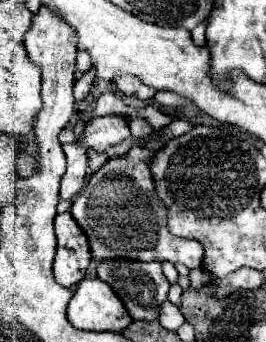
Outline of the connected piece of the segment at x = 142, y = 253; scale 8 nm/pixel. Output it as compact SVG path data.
M134 147L128 151L128 155L110 159L100 171L96 171L94 175L88 177L88 183L74 199L70 213L86 233L94 261L126 257L126 259L136 259L136 261L170 261L174 265L182 263L188 269L198 269L198 267L202 267L202 261L204 261L204 247L200 245L200 241L174 237L166 227L168 209L158 199L154 181L150 175L150 157L152 155L154 155L154 151L150 151L150 149Z

